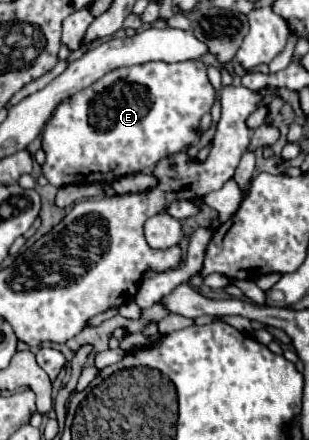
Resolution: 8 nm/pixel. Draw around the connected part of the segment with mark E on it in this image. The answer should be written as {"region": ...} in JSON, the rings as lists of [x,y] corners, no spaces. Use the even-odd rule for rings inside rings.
{"region":[[[185,60],[175,64],[147,62],[115,68],[55,108],[41,134],[43,150],[47,154],[43,176],[53,186],[67,186],[113,182],[121,176],[151,168],[159,160],[185,150],[199,138],[199,120],[211,110],[213,102],[215,90],[207,80],[207,66],[201,60]]]}

